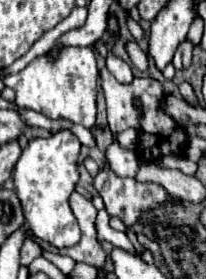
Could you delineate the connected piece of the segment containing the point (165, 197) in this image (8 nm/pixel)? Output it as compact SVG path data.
M104 164L92 178L94 188L100 192L106 212L112 218L120 218L124 226L134 226L140 222L142 212L174 202L170 194L152 182L138 182L136 178L120 178L110 164Z

